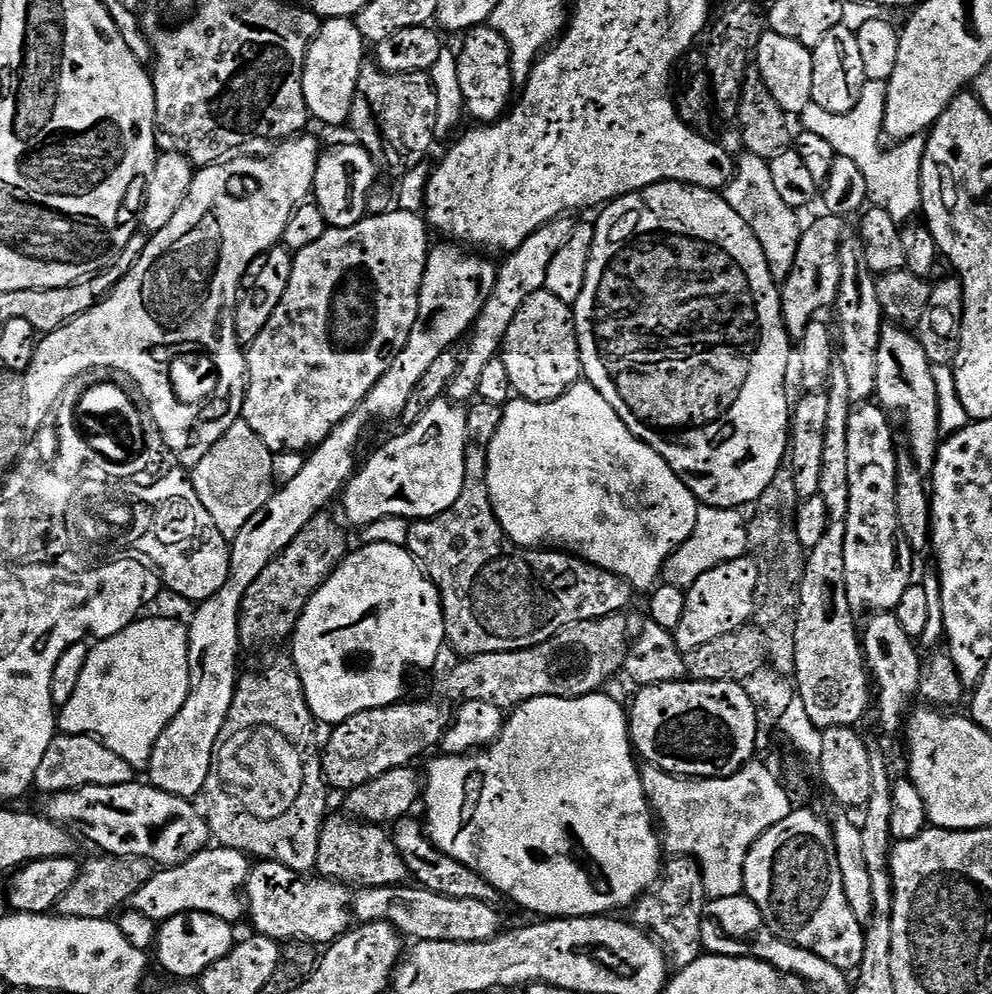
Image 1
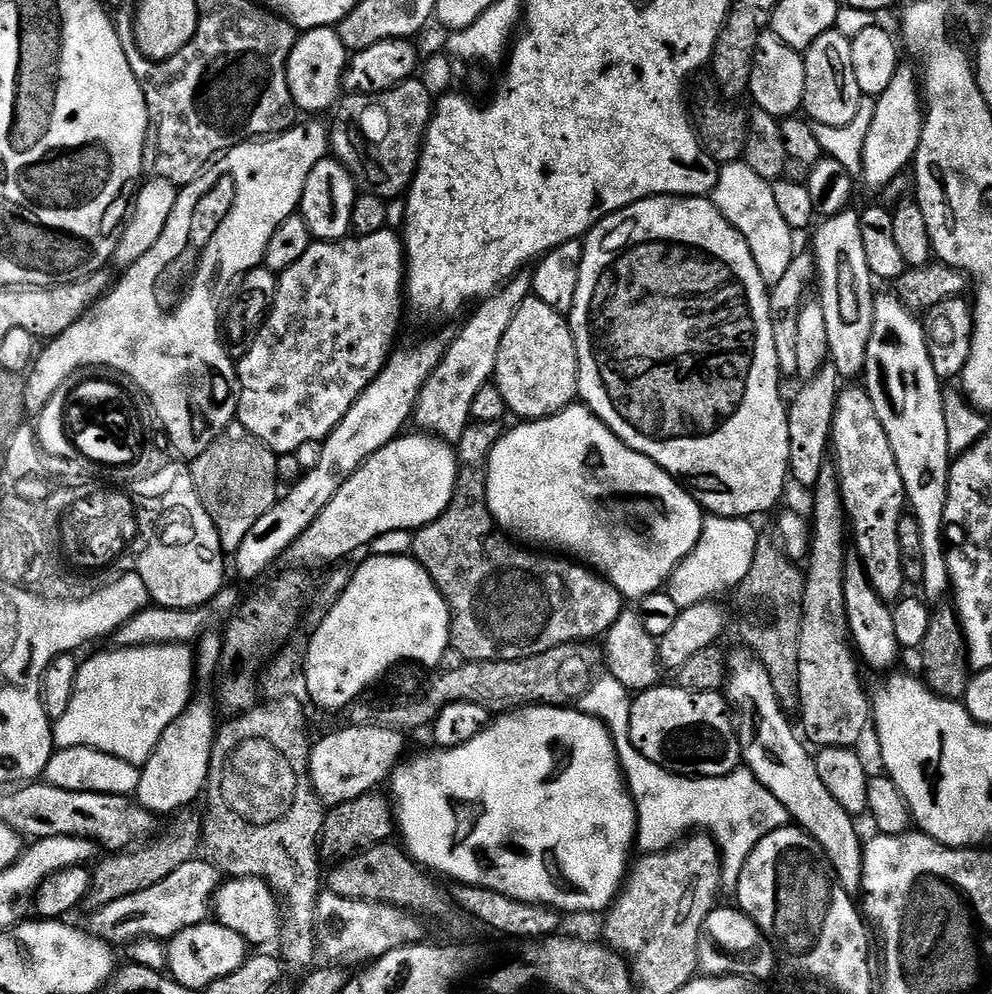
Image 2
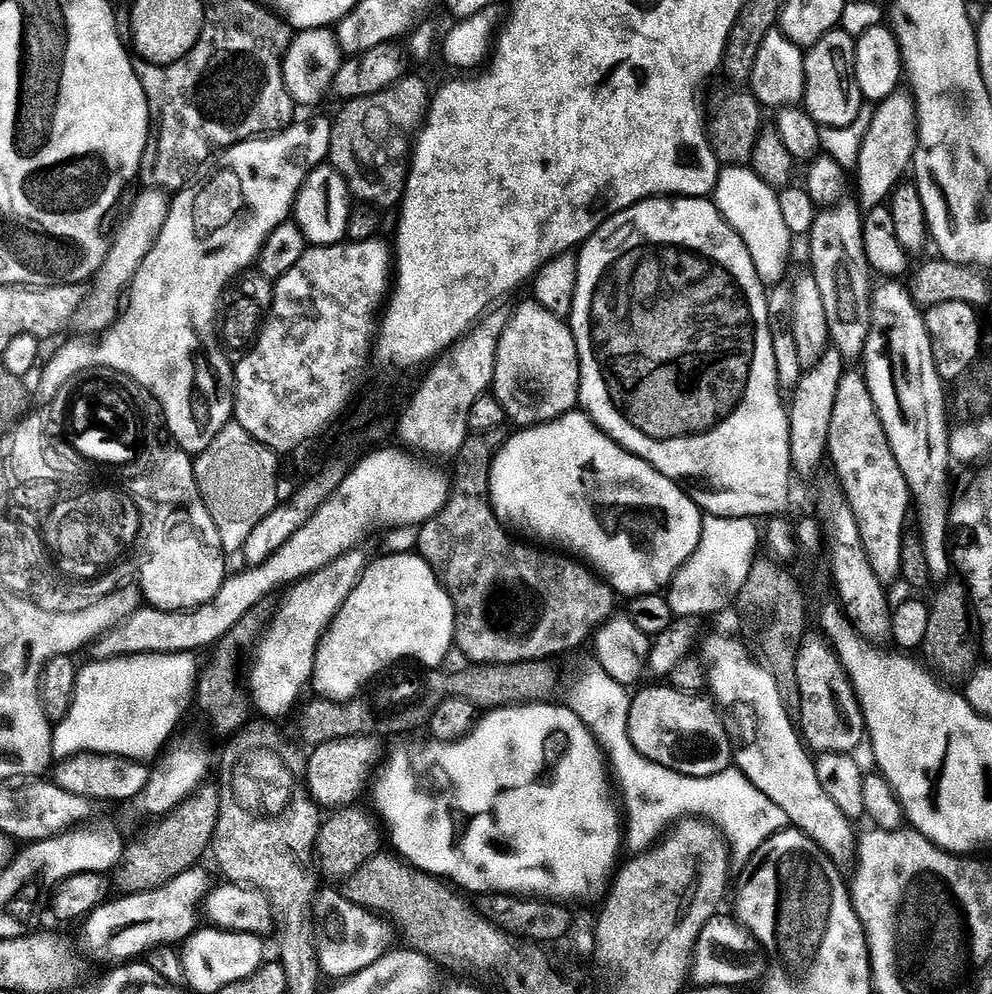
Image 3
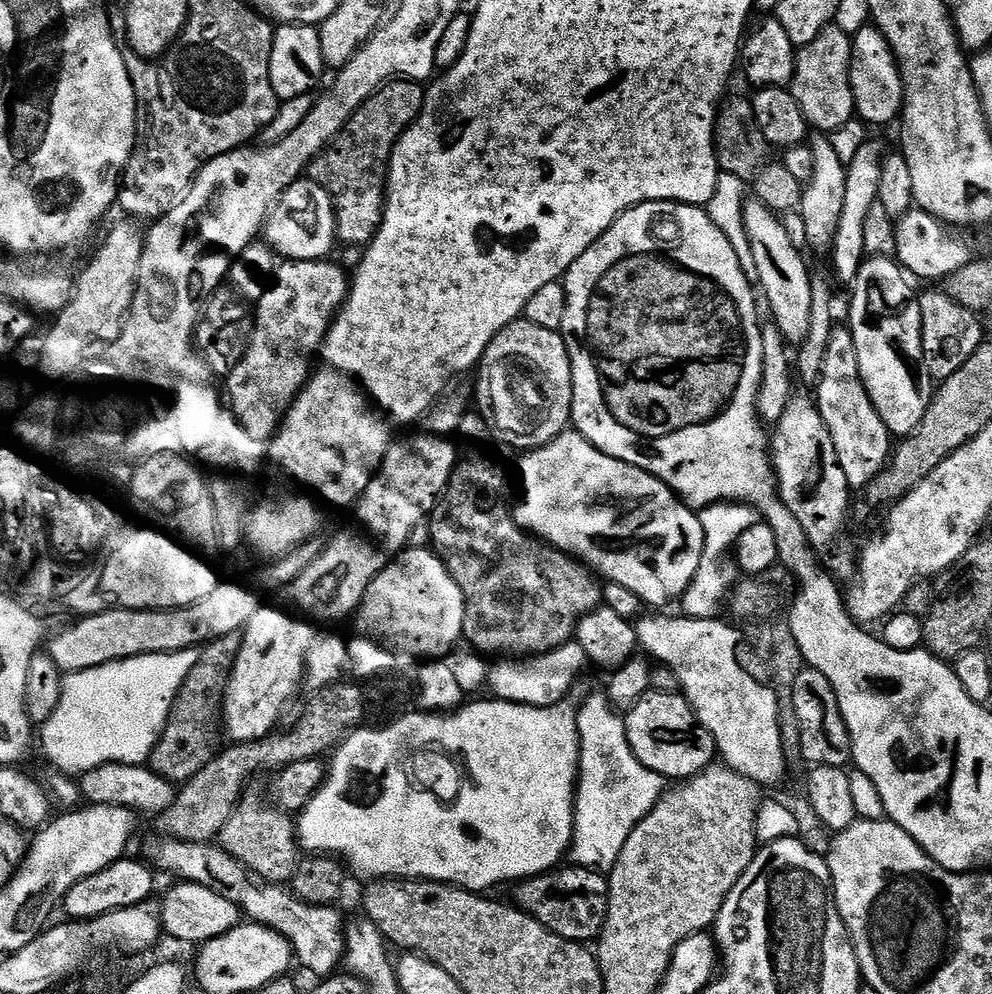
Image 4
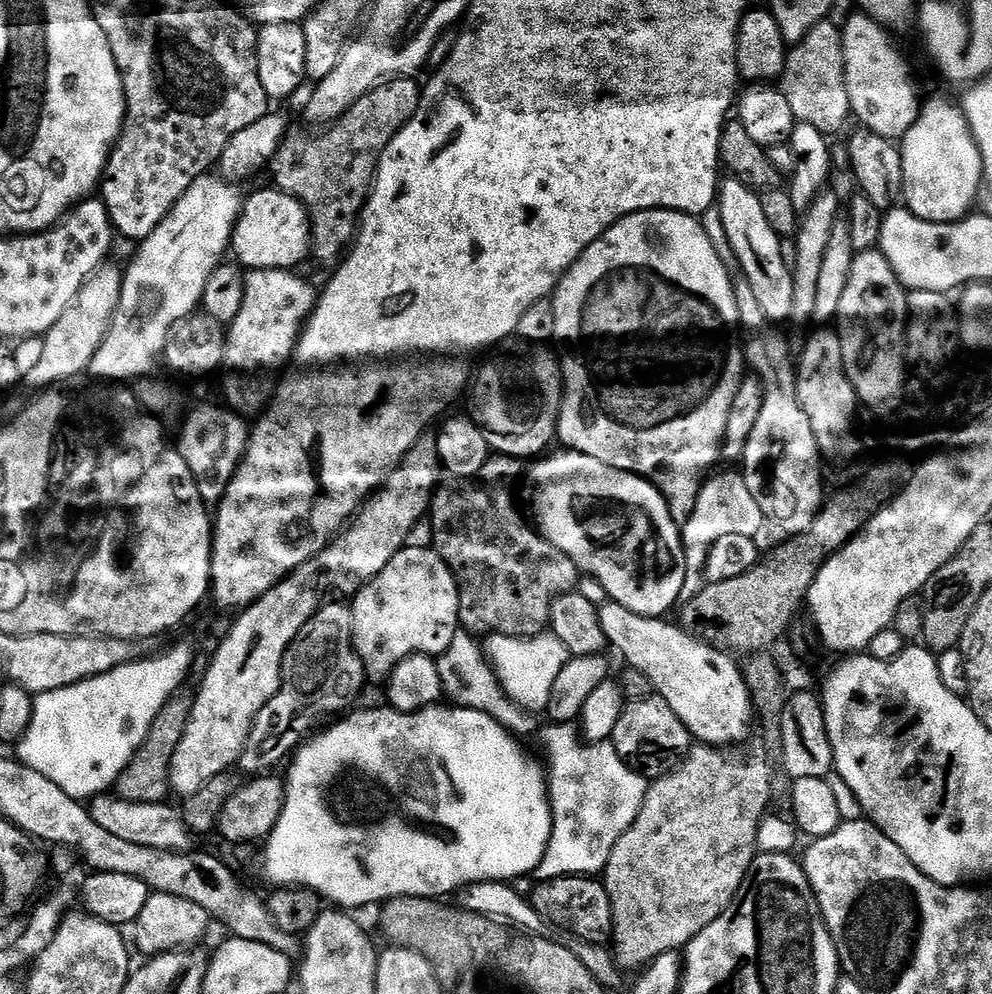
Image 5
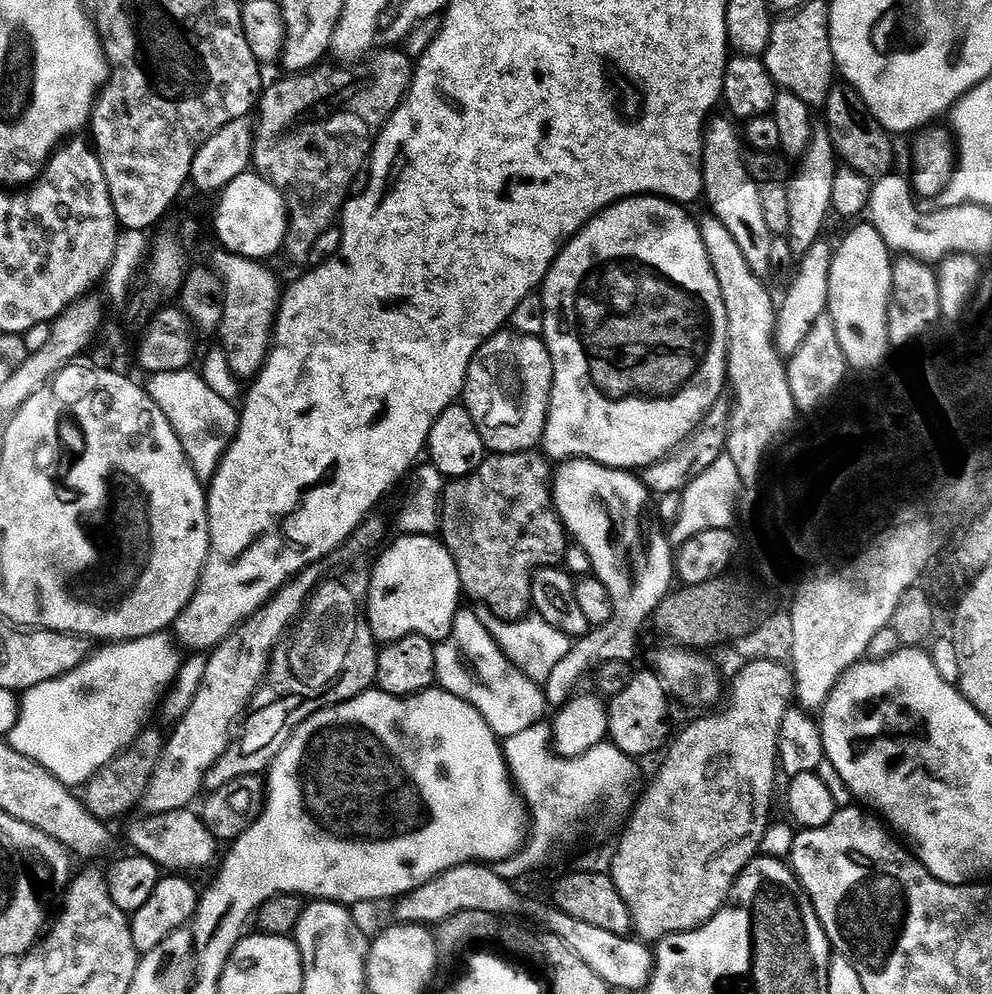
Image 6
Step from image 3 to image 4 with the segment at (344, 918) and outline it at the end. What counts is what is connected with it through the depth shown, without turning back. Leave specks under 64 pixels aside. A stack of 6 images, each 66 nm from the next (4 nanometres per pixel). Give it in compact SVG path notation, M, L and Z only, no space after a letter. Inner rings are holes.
M155 838L148 841L142 852L145 861L157 871L168 872L184 882L204 885L230 900L253 923L271 928L292 944L298 964L302 964L316 978L333 975L343 963L347 952L346 922L337 907L312 905L294 897L285 887L253 880L241 862L233 859L219 845L184 843L181 840Z

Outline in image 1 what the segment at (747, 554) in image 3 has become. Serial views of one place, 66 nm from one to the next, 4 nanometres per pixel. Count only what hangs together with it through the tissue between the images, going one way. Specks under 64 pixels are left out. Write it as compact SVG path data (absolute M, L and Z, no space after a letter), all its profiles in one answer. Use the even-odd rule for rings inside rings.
M699 507L690 538L663 564L661 583L671 589L687 590L702 574L729 561L741 559L747 553L745 550L749 549L750 543L745 517L740 515L735 509Z

